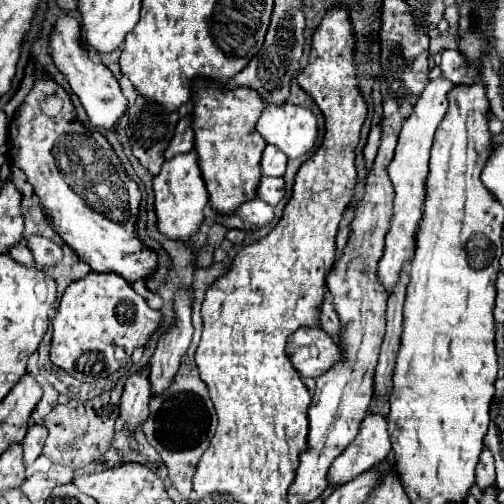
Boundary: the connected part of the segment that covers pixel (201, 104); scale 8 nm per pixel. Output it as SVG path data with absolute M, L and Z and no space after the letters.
M197 80L197 92L193 92L193 120L195 152L199 156L199 170L205 180L209 202L219 212L233 212L245 200L255 196L255 188L261 178L261 154L267 146L261 134L255 130L255 122L265 110L265 102L253 92L253 88L225 90L221 84L205 84Z

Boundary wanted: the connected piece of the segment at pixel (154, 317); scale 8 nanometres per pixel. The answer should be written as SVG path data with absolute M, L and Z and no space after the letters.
M89 272L85 278L71 282L61 296L53 316L51 362L77 380L105 380L111 372L121 368L121 362L125 362L137 346L143 346L143 342L157 330L159 320L159 310L149 308L125 278L115 272Z

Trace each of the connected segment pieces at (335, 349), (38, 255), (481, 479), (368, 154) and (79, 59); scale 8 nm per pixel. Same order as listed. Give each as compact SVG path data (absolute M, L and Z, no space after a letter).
M303 326L289 338L287 356L301 376L319 378L341 360L341 350L321 328Z
M33 234L27 238L27 248L31 250L33 258L35 258L35 264L37 266L55 266L61 258L63 258L63 252L57 244L53 244L51 240L39 236L39 234Z
M487 448L481 452L481 460L477 466L477 486L481 492L485 492L487 484L495 484L495 460Z
M373 126L371 132L369 132L369 138L367 138L367 146L365 146L365 162L367 166L373 164L373 156L377 154L377 148L379 148L379 138L381 138L381 128L379 126Z
M59 16L53 32L49 34L49 46L51 46L51 58L55 62L55 66L59 68L59 72L65 76L65 80L69 82L73 94L81 100L83 108L87 110L89 120L99 126L99 128L107 128L107 130L115 130L117 122L125 116L127 110L127 98L121 94L119 82L115 80L115 76L111 74L109 68L105 68L99 62L93 62L89 58L87 52L83 52L81 44L79 44L79 20L71 18L71 16Z

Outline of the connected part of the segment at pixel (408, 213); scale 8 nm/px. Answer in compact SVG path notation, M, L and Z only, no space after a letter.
M445 76L429 80L429 84L423 88L421 96L417 98L417 104L409 118L405 120L399 144L395 148L395 158L389 164L389 178L395 188L395 200L393 200L393 216L389 222L389 232L385 236L385 252L379 260L379 280L385 284L387 292L393 290L393 286L399 280L401 268L407 264L407 260L415 254L415 228L419 220L423 218L423 202L425 202L425 178L429 174L429 150L433 146L435 130L441 124L447 106L449 106L449 92L453 90L453 82Z

